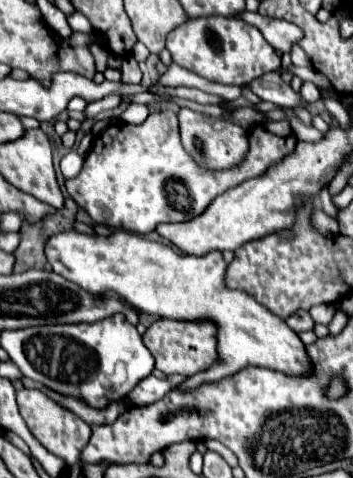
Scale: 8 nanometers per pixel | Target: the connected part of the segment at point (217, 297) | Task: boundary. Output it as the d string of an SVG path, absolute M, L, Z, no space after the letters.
M71 230L49 238L45 256L55 274L77 282L77 286L91 294L111 290L145 314L171 320L213 322L217 326L217 362L209 366L209 370L191 376L179 388L197 388L205 382L219 382L245 366L261 366L291 376L301 376L311 370L303 342L285 320L273 316L263 304L257 304L251 294L233 290L225 284L227 262L217 250L203 256L191 256L125 230L117 230L109 238Z

